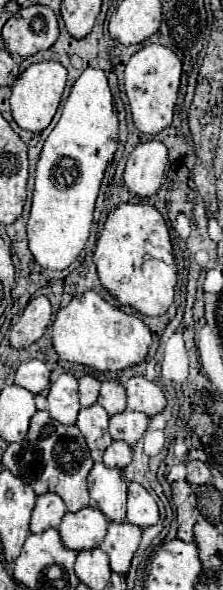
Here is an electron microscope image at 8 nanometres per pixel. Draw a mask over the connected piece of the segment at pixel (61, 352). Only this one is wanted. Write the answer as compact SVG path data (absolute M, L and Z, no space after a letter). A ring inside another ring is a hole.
M96 291L76 295L62 307L52 325L52 343L60 359L82 363L98 371L122 371L146 359L152 345L152 333L136 315L122 313L118 307L106 303Z

